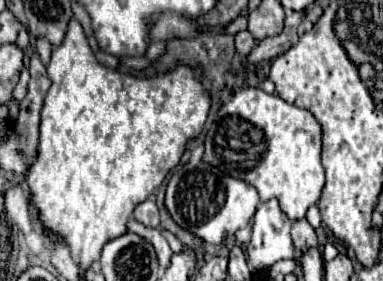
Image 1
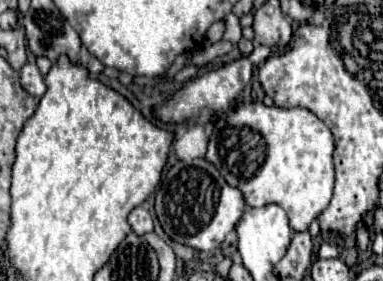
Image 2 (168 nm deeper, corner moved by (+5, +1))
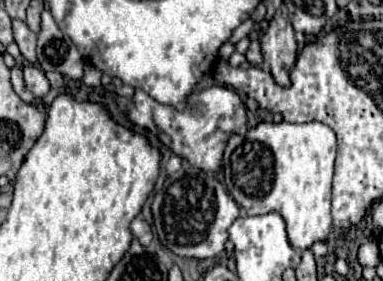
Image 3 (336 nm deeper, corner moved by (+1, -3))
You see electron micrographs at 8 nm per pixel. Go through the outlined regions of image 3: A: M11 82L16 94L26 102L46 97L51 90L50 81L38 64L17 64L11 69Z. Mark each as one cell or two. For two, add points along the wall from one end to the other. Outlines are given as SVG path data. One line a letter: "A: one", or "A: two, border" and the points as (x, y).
A: two, border (23, 66), (22, 78), (25, 87), (36, 97)

